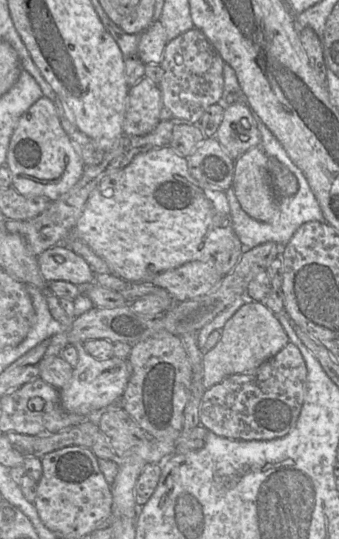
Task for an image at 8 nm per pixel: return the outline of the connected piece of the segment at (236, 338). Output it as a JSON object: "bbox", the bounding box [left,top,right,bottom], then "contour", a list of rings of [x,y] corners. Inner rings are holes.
{"bbox":[203,301,289,389],"contour":[[[257,301],[245,303],[227,320],[217,344],[203,354],[204,388],[209,389],[231,375],[252,373],[275,356],[289,341],[277,315],[264,303]]]}

